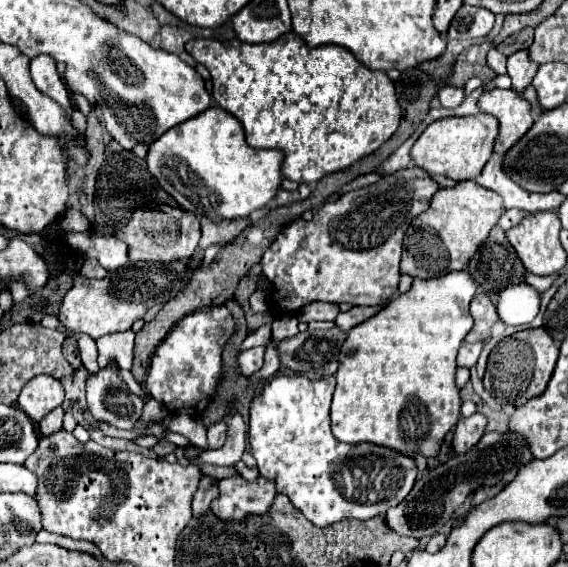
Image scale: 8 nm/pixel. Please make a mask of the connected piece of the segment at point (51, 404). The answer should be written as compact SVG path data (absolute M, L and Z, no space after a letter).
M36 376L22 388L18 396L18 406L32 418L32 422L40 422L48 412L60 406L64 400L64 388L56 378Z

